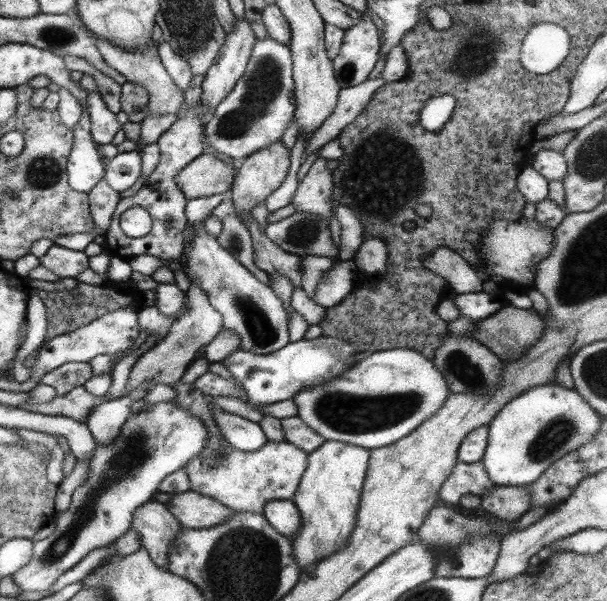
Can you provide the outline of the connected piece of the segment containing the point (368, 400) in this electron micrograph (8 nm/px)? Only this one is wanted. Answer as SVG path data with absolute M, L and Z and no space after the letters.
M388 349L388 351L376 351L374 355L358 361L342 375L296 391L291 397L296 407L296 417L306 424L314 433L317 433L324 440L348 443L355 447L362 447L366 450L384 448L403 439L415 427L418 427L424 419L430 418L445 403L446 397L450 395L446 381L436 371L430 359L406 349Z

